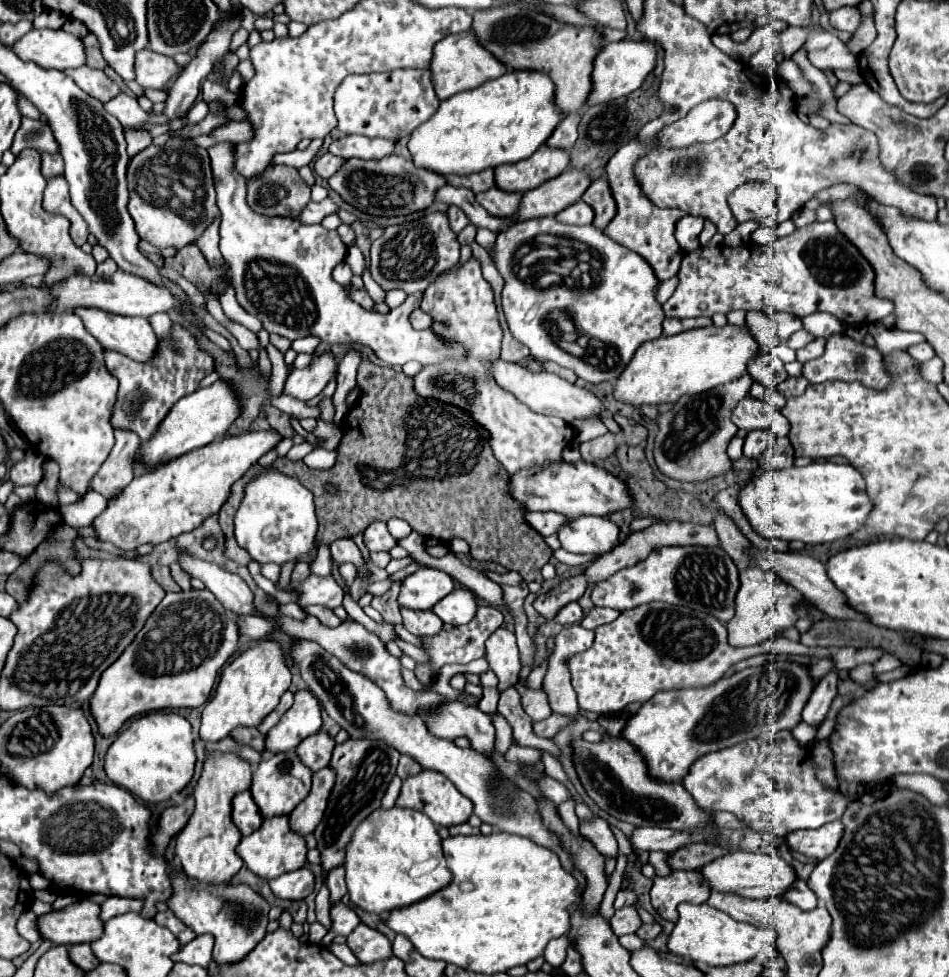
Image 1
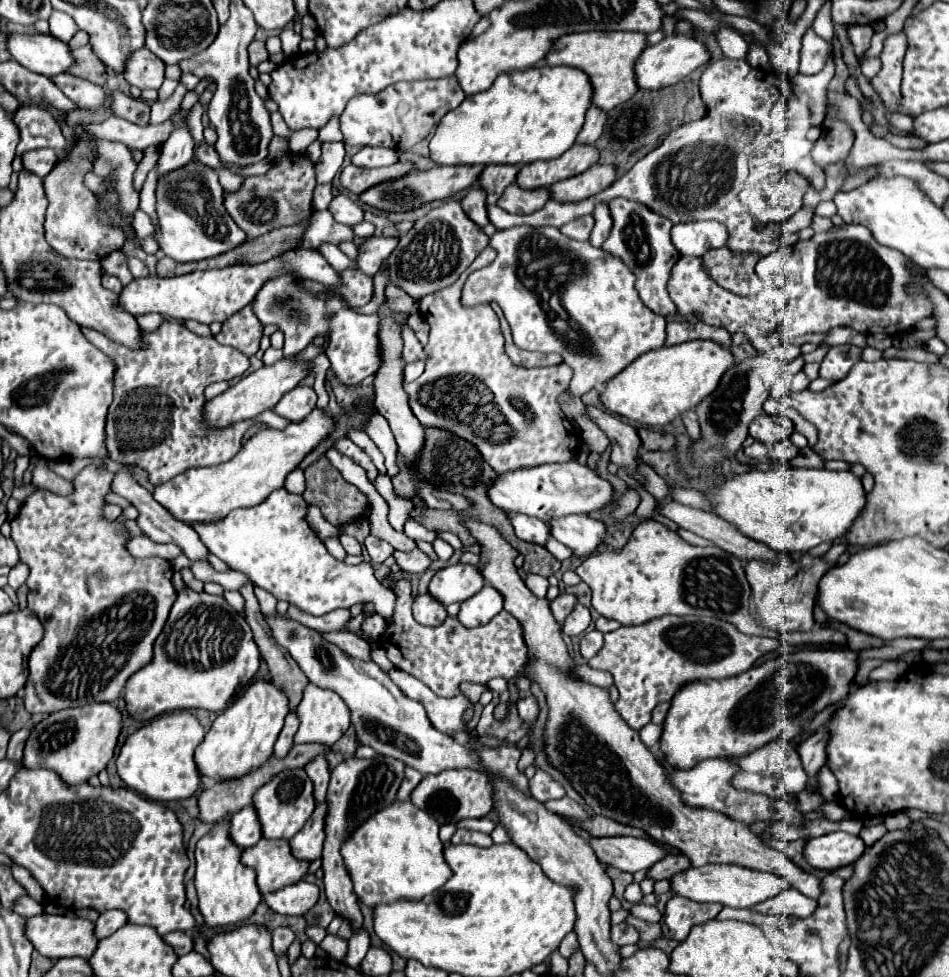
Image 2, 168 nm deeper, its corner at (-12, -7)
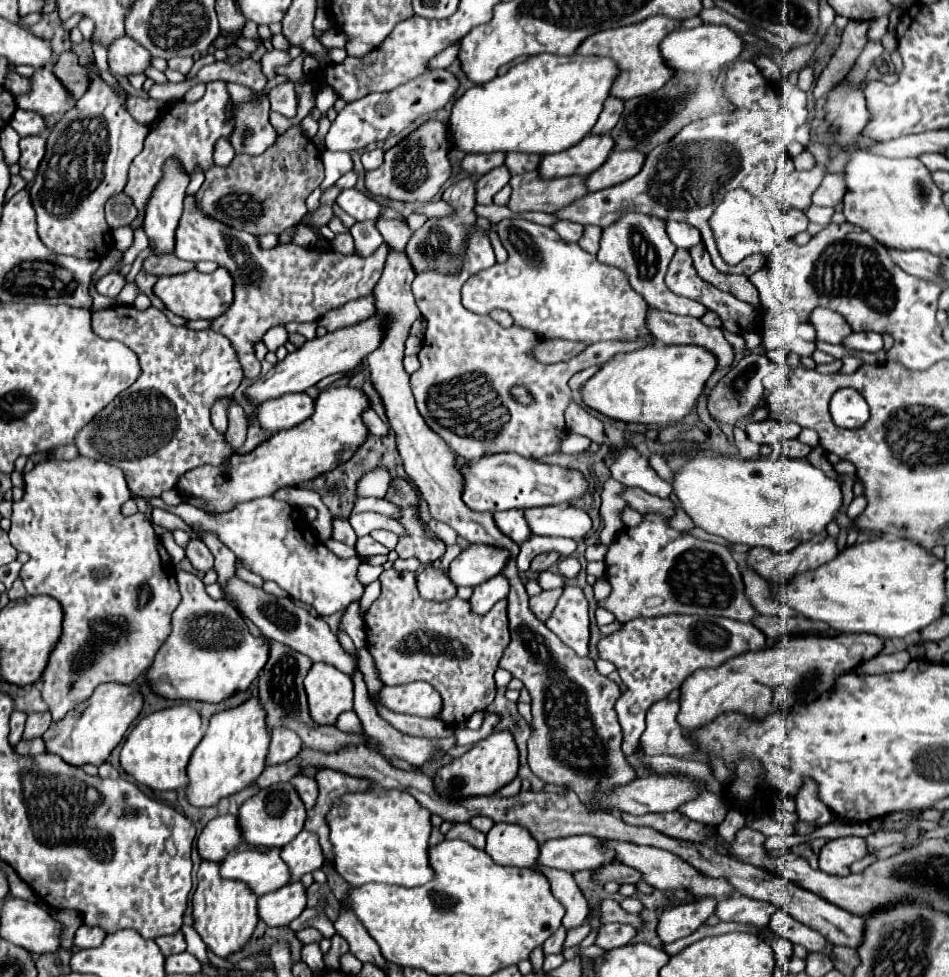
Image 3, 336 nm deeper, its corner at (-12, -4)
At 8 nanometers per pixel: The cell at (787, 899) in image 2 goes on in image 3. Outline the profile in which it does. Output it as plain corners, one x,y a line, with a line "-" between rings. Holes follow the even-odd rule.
735,895
729,899
721,899
717,903
715,915
719,915
721,921
741,921
741,923
753,923
753,925
767,925
775,911
779,911
777,905
767,905
765,901
755,901
755,899
749,899
743,895

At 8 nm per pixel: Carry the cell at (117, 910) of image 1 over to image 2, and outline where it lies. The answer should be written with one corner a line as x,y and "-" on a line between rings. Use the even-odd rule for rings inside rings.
111,910
111,912
105,912
105,914
101,914
99,918
97,918
97,922
95,922
95,938
97,940
103,940
103,938
107,938
107,936
111,936
119,926
123,926
127,922
127,916
123,916
123,912
115,912
115,910

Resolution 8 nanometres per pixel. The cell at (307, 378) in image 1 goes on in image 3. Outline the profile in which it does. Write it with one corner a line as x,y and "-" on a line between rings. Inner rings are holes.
287,393
279,399
263,401
257,407
257,421
271,433
299,425
313,415
313,399
307,393

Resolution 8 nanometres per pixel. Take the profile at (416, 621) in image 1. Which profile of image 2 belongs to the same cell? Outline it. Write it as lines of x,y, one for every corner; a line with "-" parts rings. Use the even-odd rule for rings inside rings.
425,592
425,594
415,596
413,616
421,624
435,626
435,624
443,624
443,620
447,618
447,610
445,610
445,606
437,598
433,598
429,592

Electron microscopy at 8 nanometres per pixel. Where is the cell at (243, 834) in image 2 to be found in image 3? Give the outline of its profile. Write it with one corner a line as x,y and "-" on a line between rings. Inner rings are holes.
219,815
211,819
203,833
197,839
197,849
201,859
221,861
235,845
241,845
243,837
239,837
239,817
237,815

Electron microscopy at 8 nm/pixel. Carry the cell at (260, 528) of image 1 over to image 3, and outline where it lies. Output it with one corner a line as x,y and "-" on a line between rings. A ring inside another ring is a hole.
159,497
149,499
153,507
163,507
179,515
187,525
199,531
215,533
239,559
245,569
259,573
263,581
273,581
289,593
289,597
311,605
321,617
345,611
351,603
359,601
365,587
357,579
361,565
359,557
339,559
331,553
315,535
309,523
301,515
295,515
295,507
275,497
261,497
247,503
239,503
233,511
227,513
205,513
189,503
177,507
165,505

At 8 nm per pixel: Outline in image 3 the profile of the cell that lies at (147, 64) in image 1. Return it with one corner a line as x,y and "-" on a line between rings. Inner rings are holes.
121,37
109,45
109,69
115,77
145,73
151,67
151,53
131,37

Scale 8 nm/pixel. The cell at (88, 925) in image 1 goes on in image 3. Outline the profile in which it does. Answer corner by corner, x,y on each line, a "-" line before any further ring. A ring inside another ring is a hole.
9,897
1,907
1,937
29,953
55,953
61,933
63,925
35,903

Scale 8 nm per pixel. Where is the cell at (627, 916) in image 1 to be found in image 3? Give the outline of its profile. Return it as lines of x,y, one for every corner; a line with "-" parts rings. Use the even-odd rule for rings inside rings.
605,923
601,925
595,945
603,947
603,949
615,949
615,947
623,947
627,943
631,943
631,939
637,935
637,929
633,929
631,925
623,925
623,923

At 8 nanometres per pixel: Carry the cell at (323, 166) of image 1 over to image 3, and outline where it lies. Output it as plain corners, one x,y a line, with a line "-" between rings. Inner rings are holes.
429,121
407,139
397,143
385,153
385,163
375,171
365,171
365,189
371,195
397,201
429,201
451,175
447,151
451,143
447,139
447,127
439,121

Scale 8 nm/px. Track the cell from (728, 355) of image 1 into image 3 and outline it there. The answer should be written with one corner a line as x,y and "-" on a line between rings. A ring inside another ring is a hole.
649,345
643,349
635,349
629,353
617,353
611,361
607,361
581,389
581,397
585,405
591,409
625,421
625,423
645,423
645,425
673,425
681,421
697,403
697,397
701,395
705,381
715,371
717,361
713,353
709,353
703,347
693,345

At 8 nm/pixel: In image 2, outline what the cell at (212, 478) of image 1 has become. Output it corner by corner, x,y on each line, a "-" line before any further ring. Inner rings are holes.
315,408
311,416
301,422
291,422
283,430
263,428
251,436
241,450
225,464
189,468
187,472
163,482
155,488
153,498
163,504
177,520
191,522
215,522
227,516
231,510
261,504
273,490
281,488
287,474
293,472
303,458
313,452
335,430
335,420
329,412

